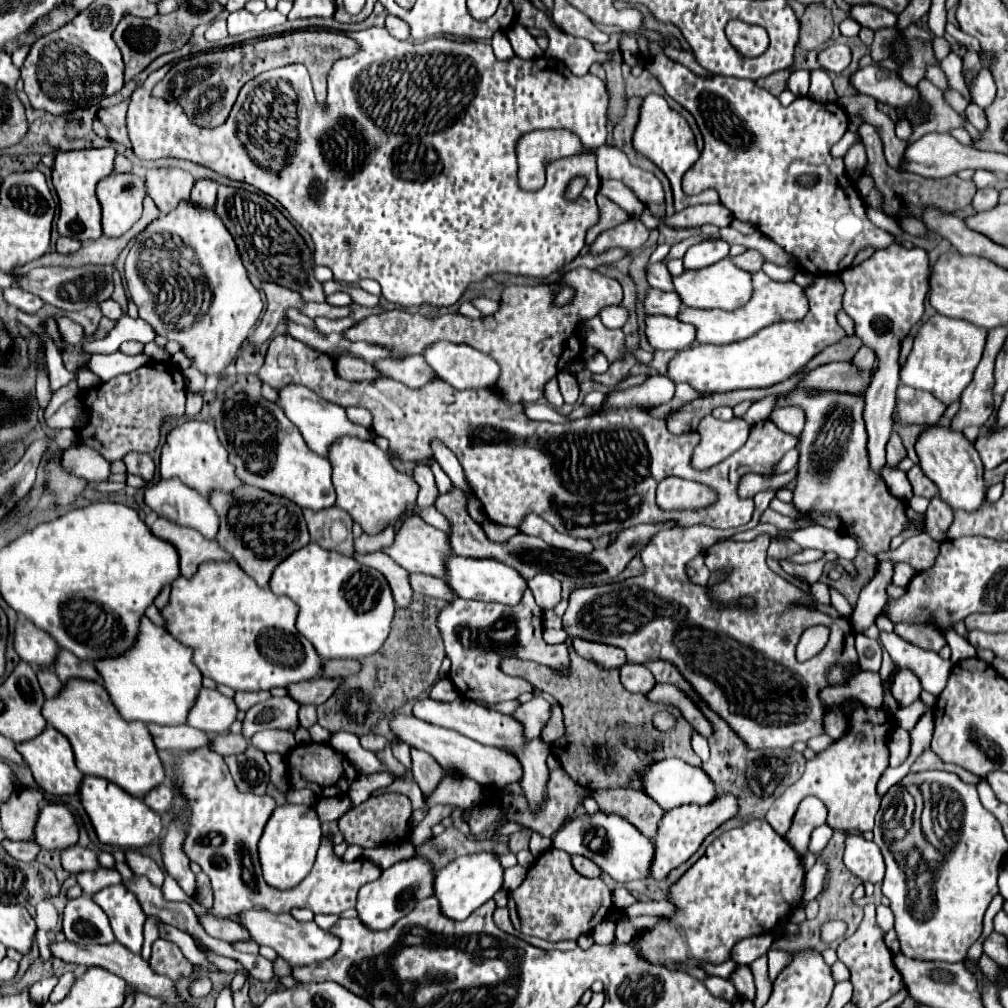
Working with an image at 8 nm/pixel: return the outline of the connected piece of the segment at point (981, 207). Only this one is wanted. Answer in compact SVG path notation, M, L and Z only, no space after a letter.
M982 188L976 190L974 200L972 200L972 208L976 212L984 212L984 210L992 210L998 204L998 190L994 188Z

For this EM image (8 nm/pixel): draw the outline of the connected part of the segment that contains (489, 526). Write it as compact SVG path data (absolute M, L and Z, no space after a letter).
M486 520L482 524L484 528L484 534L490 542L498 542L498 544L506 544L510 540L510 536L514 536L518 532L516 526L500 526L500 524L494 524L490 520Z

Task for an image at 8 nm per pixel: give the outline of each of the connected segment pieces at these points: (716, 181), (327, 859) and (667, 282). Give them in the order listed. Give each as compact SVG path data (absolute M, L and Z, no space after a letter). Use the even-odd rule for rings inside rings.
M662 52L652 56L646 66L666 88L666 94L694 116L704 138L700 158L684 174L686 194L714 188L733 216L752 222L762 234L798 258L798 270L812 276L846 270L864 246L888 248L894 244L892 234L868 220L852 180L844 178L844 160L830 154L830 148L848 128L846 112L838 104L796 98L790 106L782 106L778 98L752 80L734 76L702 78ZM806 172L820 176L816 186L802 188L796 184L796 178Z
M196 748L196 750L160 750L160 760L166 770L166 782L174 788L174 792L180 792L180 796L188 802L190 806L190 820L188 820L188 834L182 844L184 854L190 858L190 862L200 864L202 872L206 872L212 880L212 890L214 890L214 906L212 906L212 916L216 918L230 918L238 916L242 910L268 910L268 912L290 912L292 908L308 908L314 914L342 914L348 908L356 906L356 894L360 886L380 878L382 870L368 862L368 860L354 860L354 862L342 862L342 858L336 858L332 854L332 844L328 840L322 842L312 874L308 874L296 888L292 890L274 890L268 886L262 878L260 862L258 862L258 840L264 832L264 826L268 822L268 816L272 816L276 802L270 796L256 796L256 798L246 798L240 790L236 790L236 784L228 772L228 766L224 758L210 748Z
M656 262L656 264L648 264L646 266L646 278L648 278L648 284L652 288L658 288L658 290L674 290L672 286L672 276L670 272L666 270L666 264L664 262Z

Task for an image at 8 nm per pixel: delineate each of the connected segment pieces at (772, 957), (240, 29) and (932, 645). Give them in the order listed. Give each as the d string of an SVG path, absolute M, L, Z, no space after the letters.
M770 950L768 952L768 976L770 980L776 980L776 976L792 962L794 954L782 952L782 950Z
M246 10L232 12L227 17L229 32L227 46L240 44L249 39L278 34L276 26L282 26L286 22L287 17L277 10L265 10L257 15L246 12Z
M896 624L894 632L900 634L900 638L904 638L906 642L912 642L912 646L920 646L932 652L938 652L946 644L944 634L940 634L940 630L936 630L936 626L932 624L924 624L924 626Z

